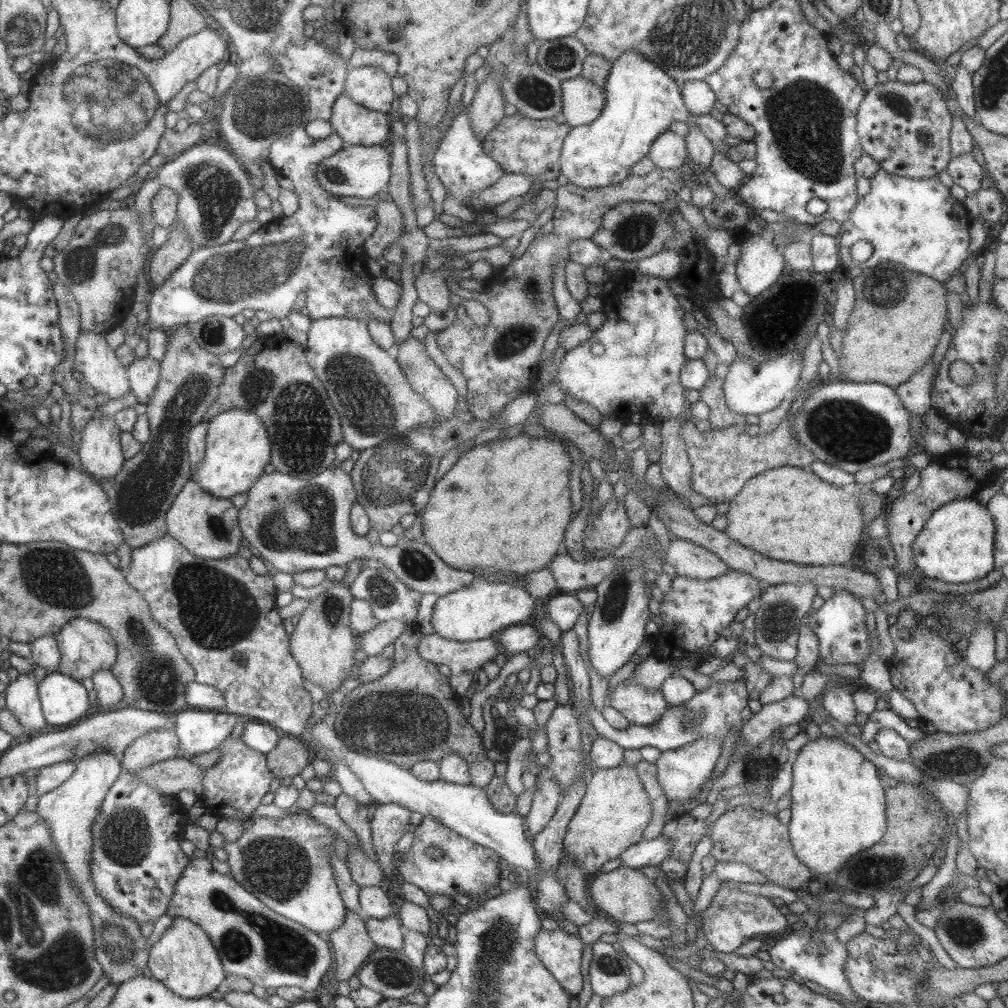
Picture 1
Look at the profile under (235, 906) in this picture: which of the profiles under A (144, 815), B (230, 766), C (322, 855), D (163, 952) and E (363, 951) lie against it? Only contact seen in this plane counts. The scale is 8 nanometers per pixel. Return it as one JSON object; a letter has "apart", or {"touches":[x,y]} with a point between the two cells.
{"A":{"touches":[174,886]},"B":"apart","C":{"touches":[269,908]},"D":{"touches":[206,937]},"E":{"touches":[330,949]}}

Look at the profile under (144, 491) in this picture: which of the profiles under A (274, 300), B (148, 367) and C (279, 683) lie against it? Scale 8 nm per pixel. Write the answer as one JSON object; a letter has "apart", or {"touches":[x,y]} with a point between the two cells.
{"A":{"touches":[177,326]},"B":{"touches":[154,384]},"C":{"touches":[149,540]}}

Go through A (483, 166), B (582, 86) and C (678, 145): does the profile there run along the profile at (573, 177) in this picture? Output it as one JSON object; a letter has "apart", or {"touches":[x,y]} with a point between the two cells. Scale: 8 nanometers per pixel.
{"A":"apart","B":{"touches":[597,116]},"C":{"touches":[652,140]}}

